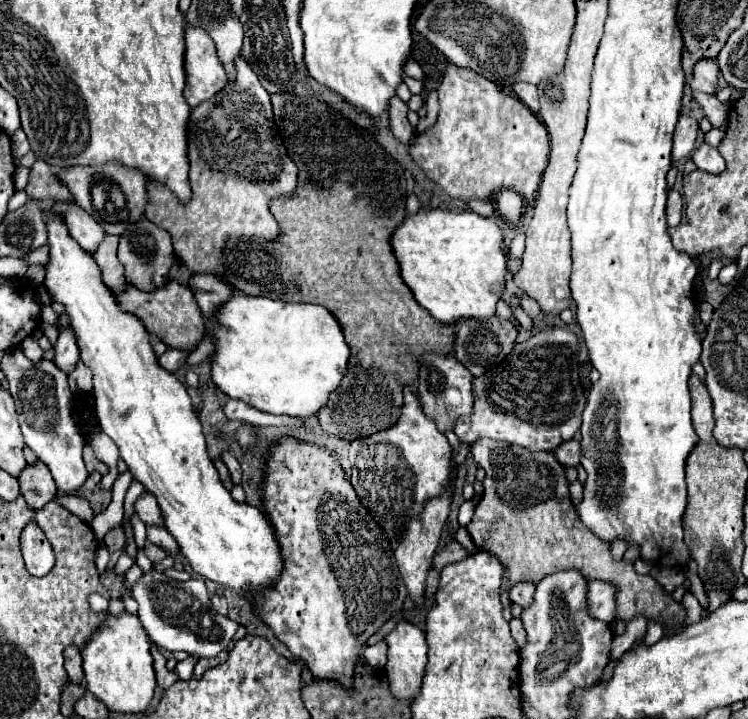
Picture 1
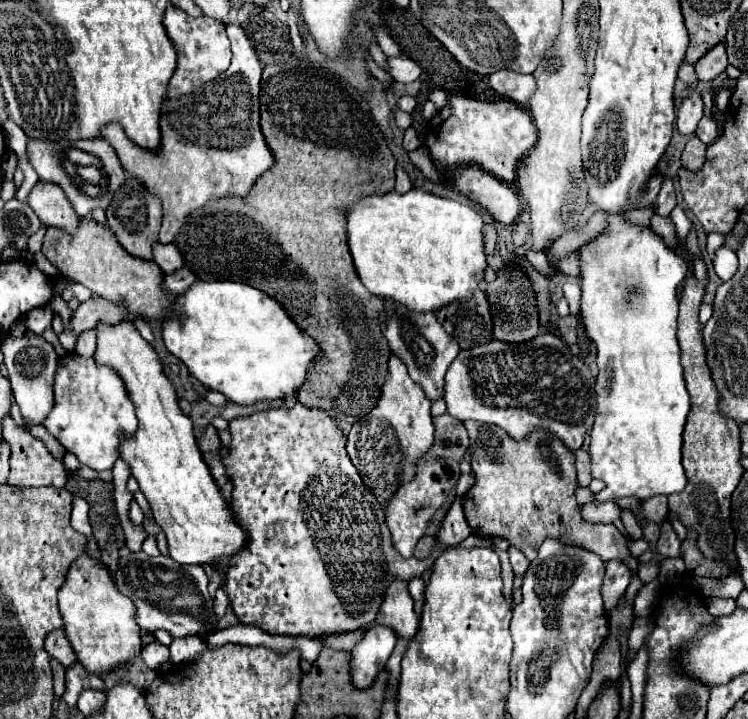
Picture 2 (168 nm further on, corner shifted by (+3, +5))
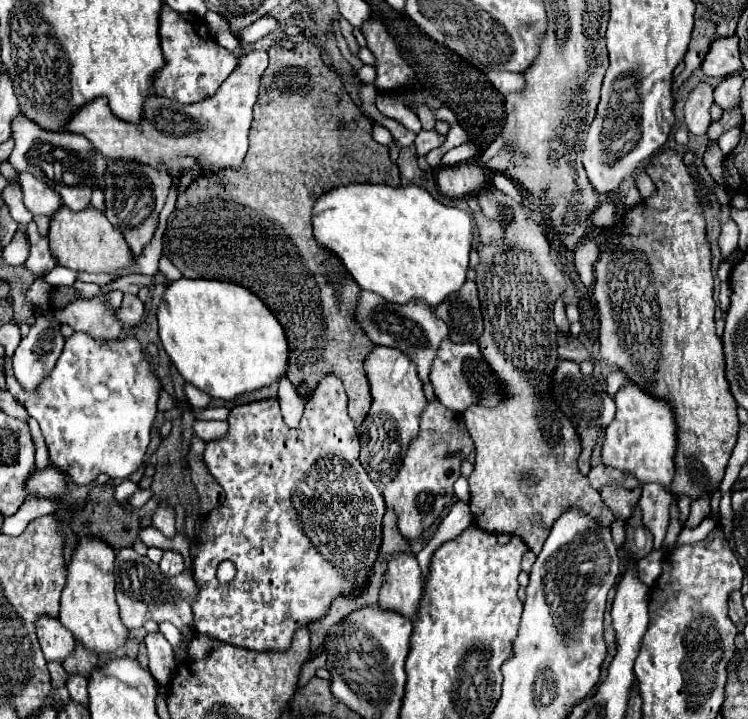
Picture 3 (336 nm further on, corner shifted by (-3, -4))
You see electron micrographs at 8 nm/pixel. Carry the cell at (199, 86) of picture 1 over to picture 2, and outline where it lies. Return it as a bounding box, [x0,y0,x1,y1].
[163,5,231,97]

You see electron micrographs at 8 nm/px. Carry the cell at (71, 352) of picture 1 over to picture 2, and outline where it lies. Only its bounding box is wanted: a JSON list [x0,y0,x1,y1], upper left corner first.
[71,295,129,335]

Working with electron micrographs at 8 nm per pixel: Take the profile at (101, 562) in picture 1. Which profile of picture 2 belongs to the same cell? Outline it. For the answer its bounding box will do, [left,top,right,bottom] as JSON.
[70,496,92,535]

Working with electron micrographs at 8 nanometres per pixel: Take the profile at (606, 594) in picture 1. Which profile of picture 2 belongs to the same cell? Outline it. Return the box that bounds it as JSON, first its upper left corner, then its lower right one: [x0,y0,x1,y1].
[601,561,631,611]

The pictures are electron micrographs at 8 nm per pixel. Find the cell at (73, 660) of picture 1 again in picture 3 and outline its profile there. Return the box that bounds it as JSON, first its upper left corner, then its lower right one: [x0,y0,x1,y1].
[37,618,75,662]

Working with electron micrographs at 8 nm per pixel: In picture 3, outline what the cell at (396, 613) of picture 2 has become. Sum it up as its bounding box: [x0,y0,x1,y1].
[379,554,423,620]

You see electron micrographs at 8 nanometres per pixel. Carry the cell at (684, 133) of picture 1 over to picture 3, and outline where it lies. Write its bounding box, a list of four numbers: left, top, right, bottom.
[685,84,713,136]

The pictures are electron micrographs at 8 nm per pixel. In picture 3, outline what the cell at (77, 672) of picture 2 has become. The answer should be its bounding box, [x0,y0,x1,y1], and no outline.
[63,644,99,678]

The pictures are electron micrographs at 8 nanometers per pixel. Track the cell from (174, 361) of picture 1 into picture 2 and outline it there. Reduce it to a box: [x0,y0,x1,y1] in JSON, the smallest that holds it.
[163,281,319,405]

